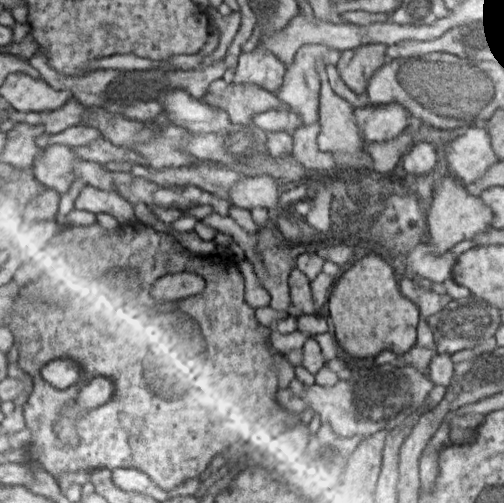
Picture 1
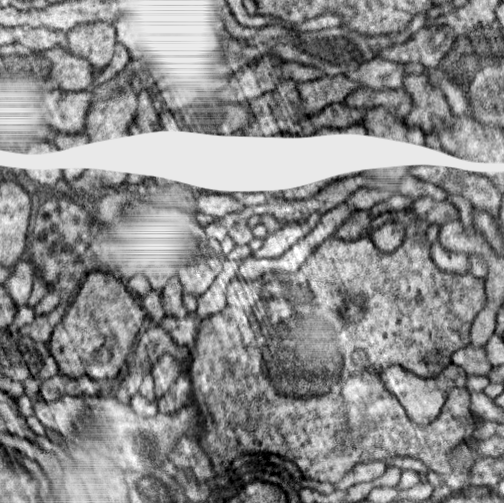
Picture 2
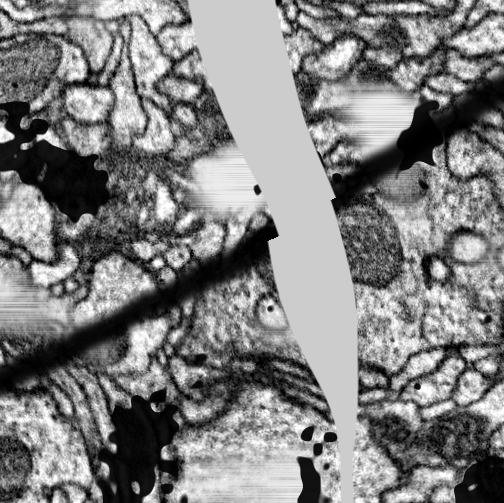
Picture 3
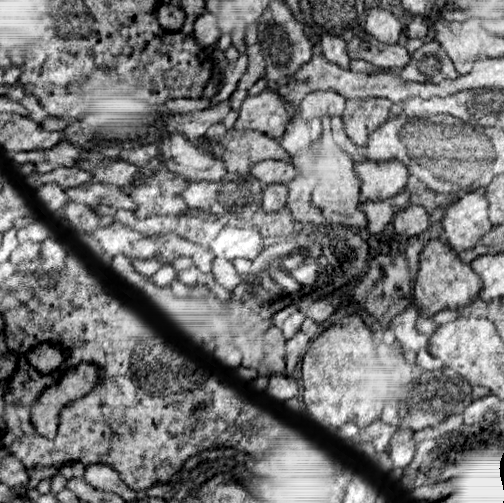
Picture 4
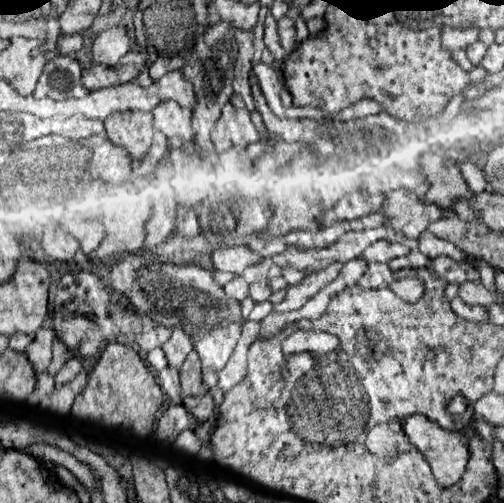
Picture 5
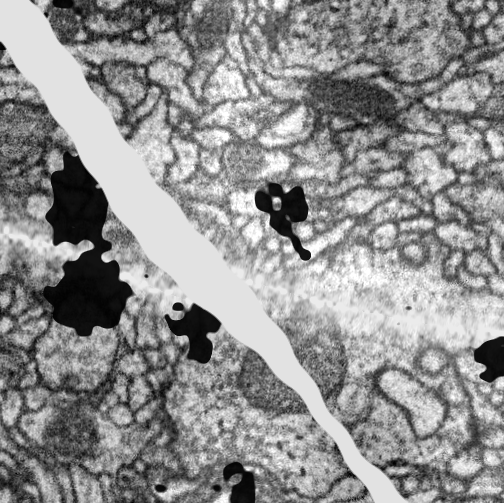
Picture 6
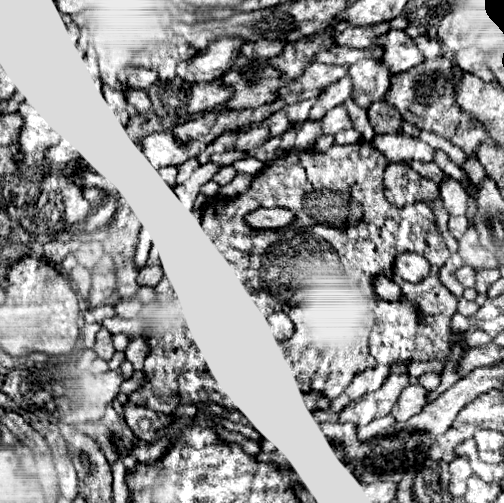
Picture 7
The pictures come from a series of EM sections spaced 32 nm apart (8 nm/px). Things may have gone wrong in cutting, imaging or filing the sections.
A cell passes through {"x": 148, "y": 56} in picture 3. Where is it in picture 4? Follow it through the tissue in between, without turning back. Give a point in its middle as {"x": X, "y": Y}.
{"x": 304, "y": 129}

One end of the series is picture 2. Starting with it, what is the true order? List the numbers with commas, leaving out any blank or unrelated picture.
2, 5, 6, 4, 1, 7, 3

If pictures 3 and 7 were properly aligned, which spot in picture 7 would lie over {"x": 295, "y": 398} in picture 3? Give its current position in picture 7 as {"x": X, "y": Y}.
{"x": 226, "y": 442}

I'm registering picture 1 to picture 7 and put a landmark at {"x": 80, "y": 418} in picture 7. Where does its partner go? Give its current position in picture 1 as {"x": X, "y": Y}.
{"x": 360, "y": 428}

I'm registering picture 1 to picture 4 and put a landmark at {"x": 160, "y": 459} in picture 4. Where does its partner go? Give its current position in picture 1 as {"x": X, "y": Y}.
{"x": 186, "y": 458}

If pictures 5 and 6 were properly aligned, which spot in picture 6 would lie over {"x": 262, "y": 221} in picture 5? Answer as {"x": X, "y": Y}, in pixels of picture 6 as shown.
{"x": 279, "y": 169}

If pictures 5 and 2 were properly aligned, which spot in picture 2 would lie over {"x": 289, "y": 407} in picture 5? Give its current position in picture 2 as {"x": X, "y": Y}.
{"x": 265, "y": 352}

